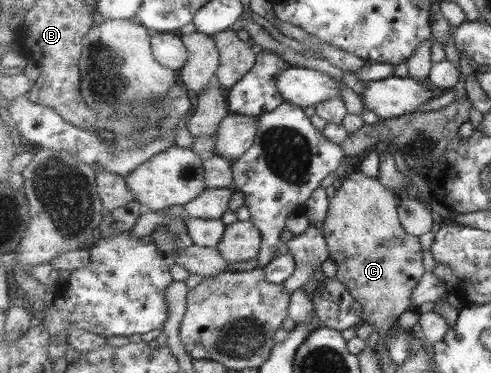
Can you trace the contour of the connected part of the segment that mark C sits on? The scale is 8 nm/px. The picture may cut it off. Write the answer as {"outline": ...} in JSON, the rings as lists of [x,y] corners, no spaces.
{"outline":[[[355,169],[346,174],[337,187],[329,205],[323,230],[330,259],[336,263],[336,277],[364,307],[363,323],[372,326],[380,335],[390,335],[402,313],[410,311],[412,295],[426,273],[424,249],[420,239],[410,235],[399,218],[398,205],[402,194],[386,188],[378,177],[369,177]]]}

